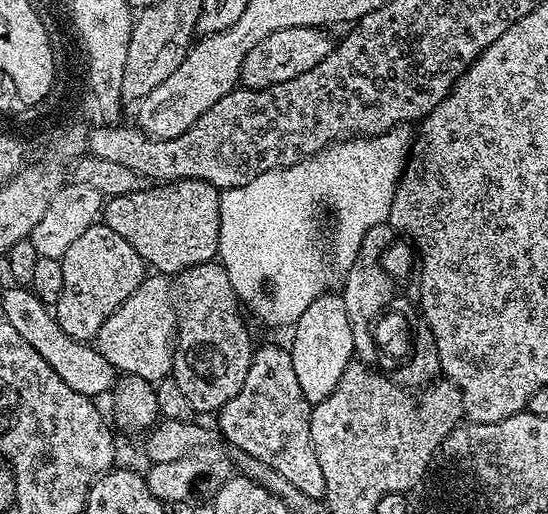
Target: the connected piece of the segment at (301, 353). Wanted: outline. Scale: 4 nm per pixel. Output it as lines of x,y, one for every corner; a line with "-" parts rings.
327,292
312,300
312,304
304,308
304,316
294,323
292,333
294,339
288,342
288,349
304,396
312,404
332,396
340,384
340,376
344,376
344,368
348,368
355,357
352,324
348,320
348,308
344,308
341,293

